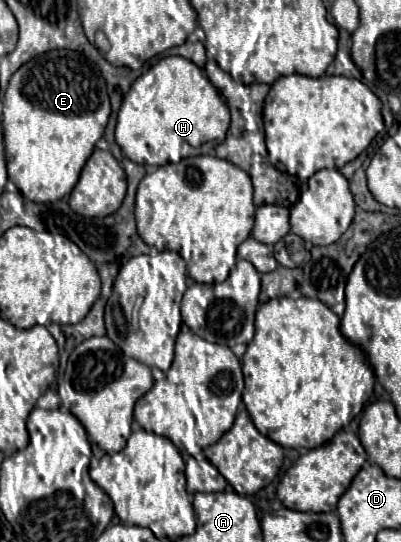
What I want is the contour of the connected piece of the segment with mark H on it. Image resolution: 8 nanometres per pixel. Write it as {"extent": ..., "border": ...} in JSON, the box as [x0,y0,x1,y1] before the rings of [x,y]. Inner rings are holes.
{"extent":[115,57,229,165],"border":[[[163,57],[141,75],[121,103],[115,141],[121,151],[139,165],[165,165],[193,155],[209,155],[225,139],[229,107],[203,75],[185,57]]]}

